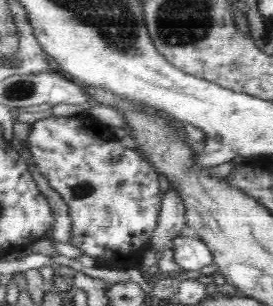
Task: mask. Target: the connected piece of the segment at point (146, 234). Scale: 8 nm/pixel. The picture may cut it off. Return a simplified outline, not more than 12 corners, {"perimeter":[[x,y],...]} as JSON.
{"perimeter":[[86,112],[30,125],[70,245],[138,265],[164,197],[153,166]]}

